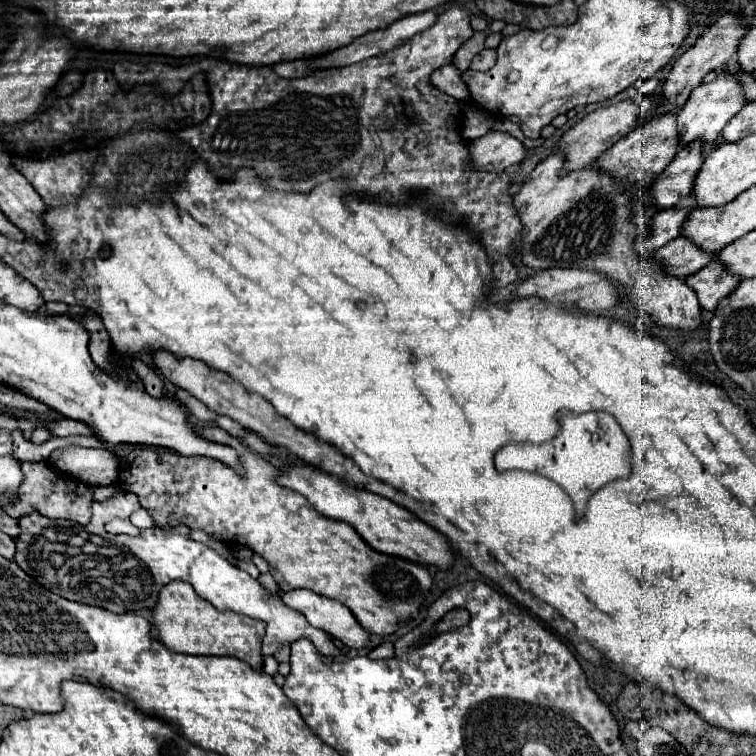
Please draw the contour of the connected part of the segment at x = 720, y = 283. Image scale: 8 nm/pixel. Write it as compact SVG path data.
M714 259L704 269L686 277L686 283L696 291L700 307L714 311L718 307L718 301L722 301L722 297L728 297L738 287L740 277L732 275L726 265Z

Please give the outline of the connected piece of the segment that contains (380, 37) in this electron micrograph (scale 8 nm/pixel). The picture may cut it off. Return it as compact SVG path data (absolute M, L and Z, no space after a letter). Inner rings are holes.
M434 11L406 15L398 21L394 21L392 25L388 25L386 29L370 31L370 33L358 37L356 41L352 41L350 45L332 51L326 57L320 57L318 67L342 67L342 65L358 63L368 57L386 53L398 45L404 45L410 37L426 31L430 25L434 25L436 19L438 19L438 15Z

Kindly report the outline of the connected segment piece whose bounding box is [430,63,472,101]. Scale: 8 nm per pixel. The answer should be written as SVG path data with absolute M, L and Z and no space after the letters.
M452 63L444 65L438 71L434 71L432 77L430 77L430 81L432 81L432 85L436 89L442 89L444 93L448 93L448 95L452 95L452 97L456 97L460 101L472 99L468 85L462 81L462 73Z

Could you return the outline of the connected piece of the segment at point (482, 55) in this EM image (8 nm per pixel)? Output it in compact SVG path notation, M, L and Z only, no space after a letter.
M482 49L478 55L474 55L470 69L476 71L488 71L496 63L496 49Z

